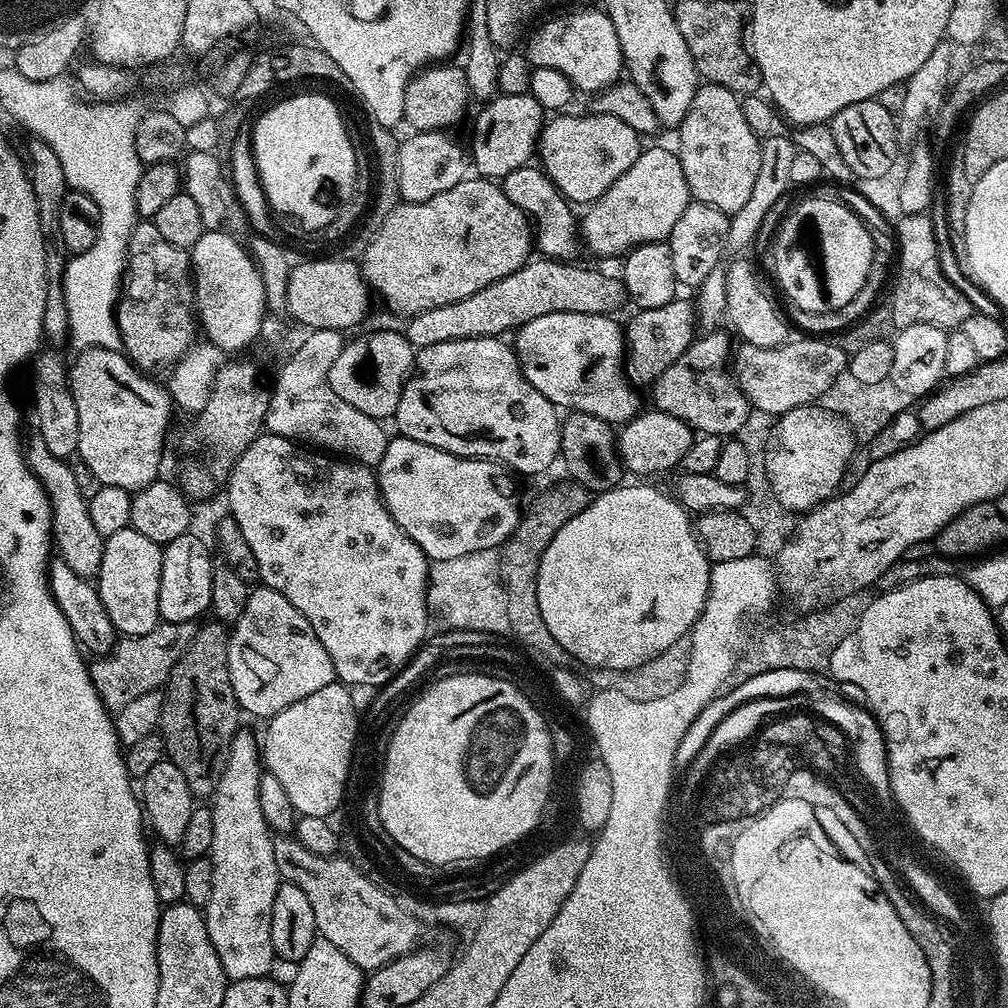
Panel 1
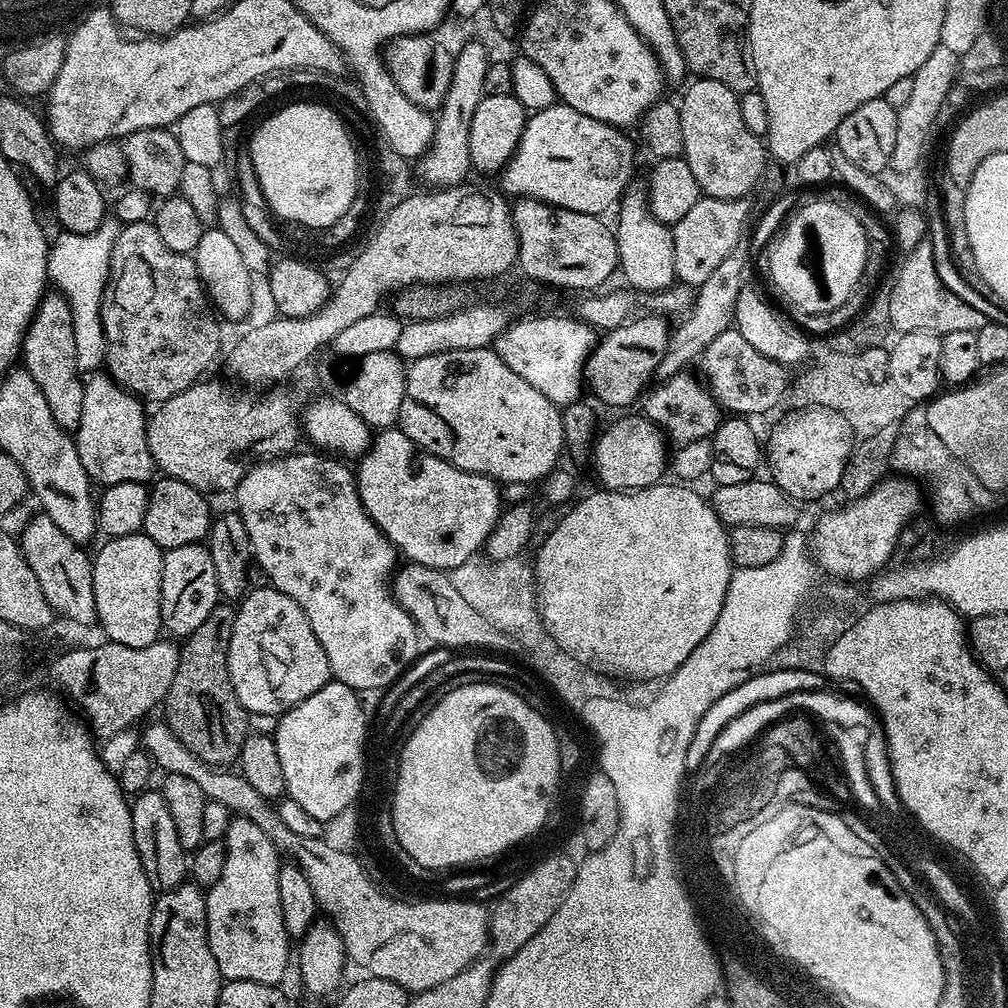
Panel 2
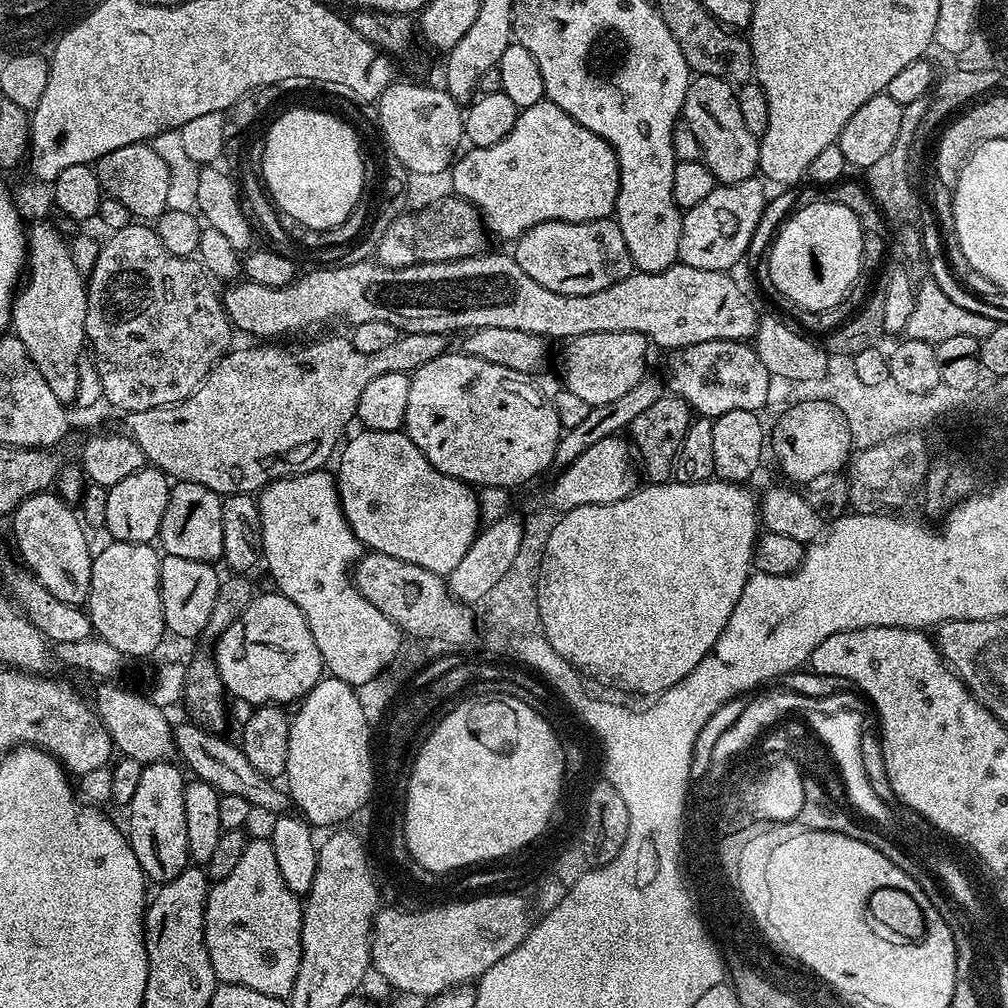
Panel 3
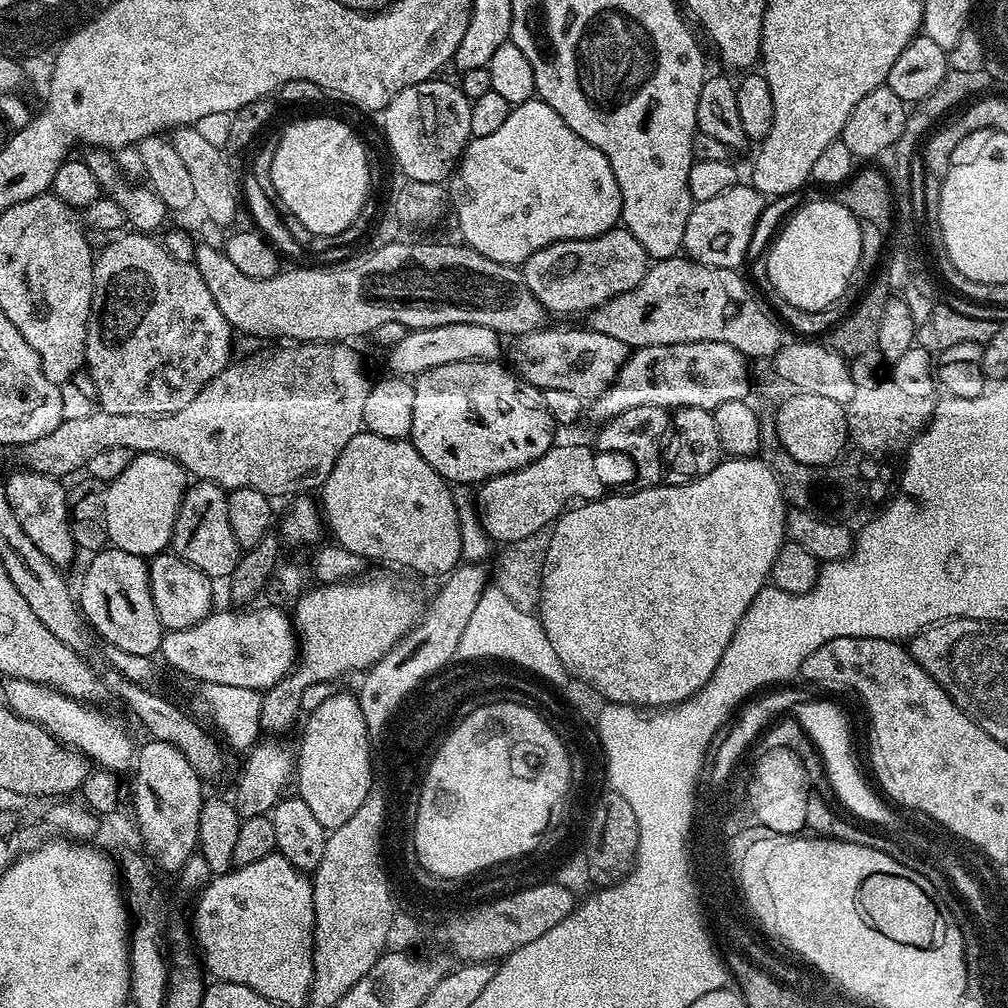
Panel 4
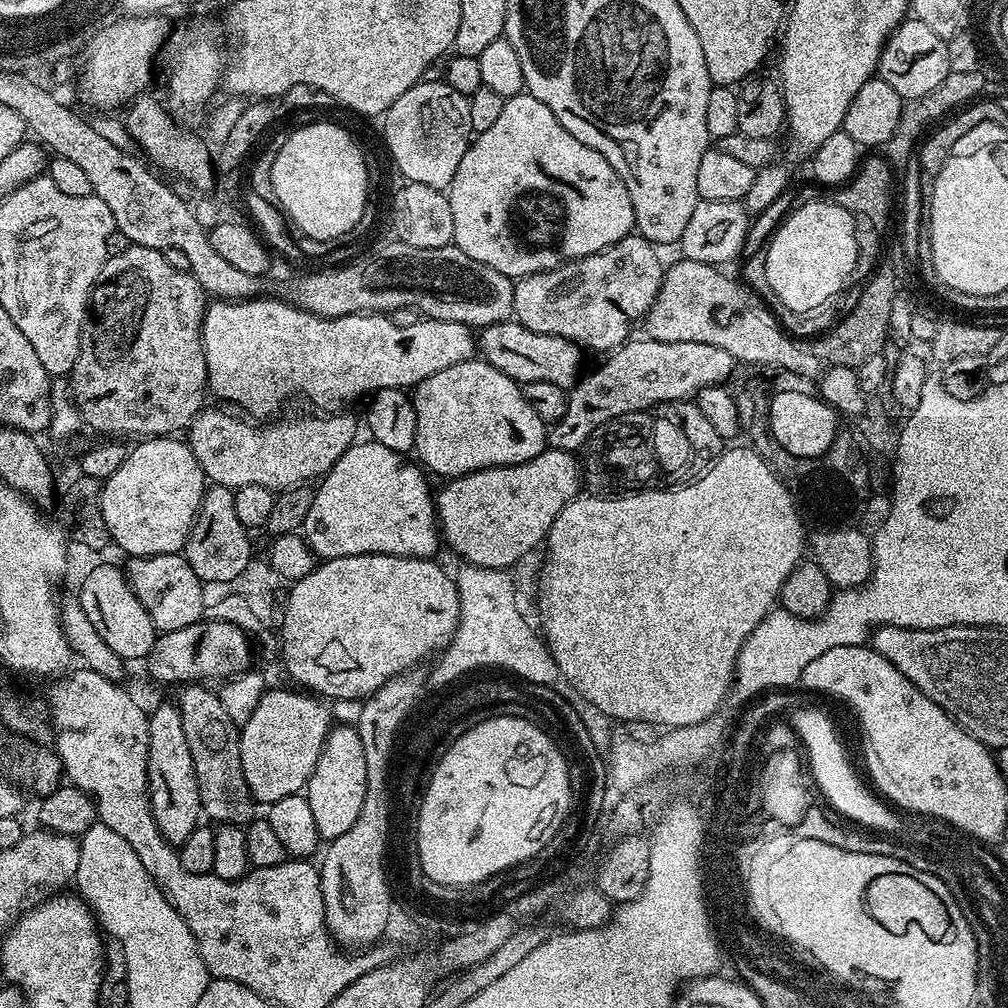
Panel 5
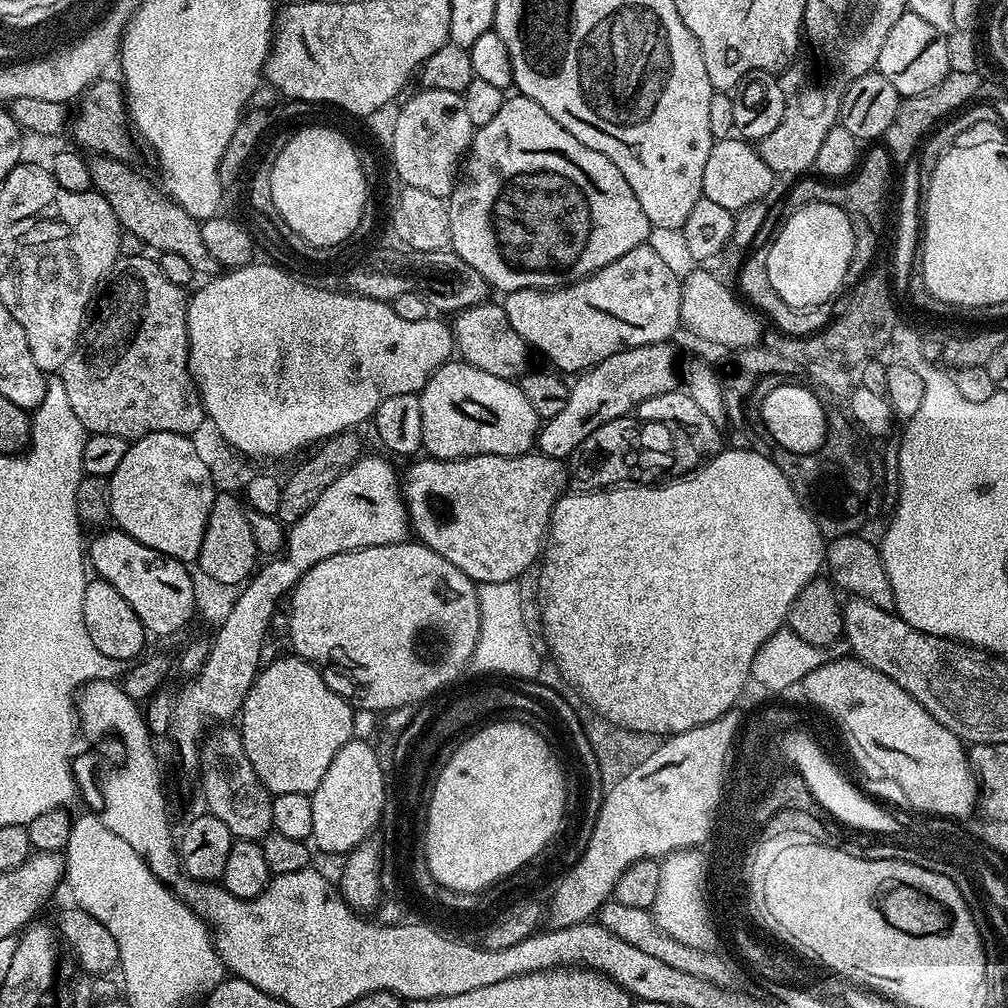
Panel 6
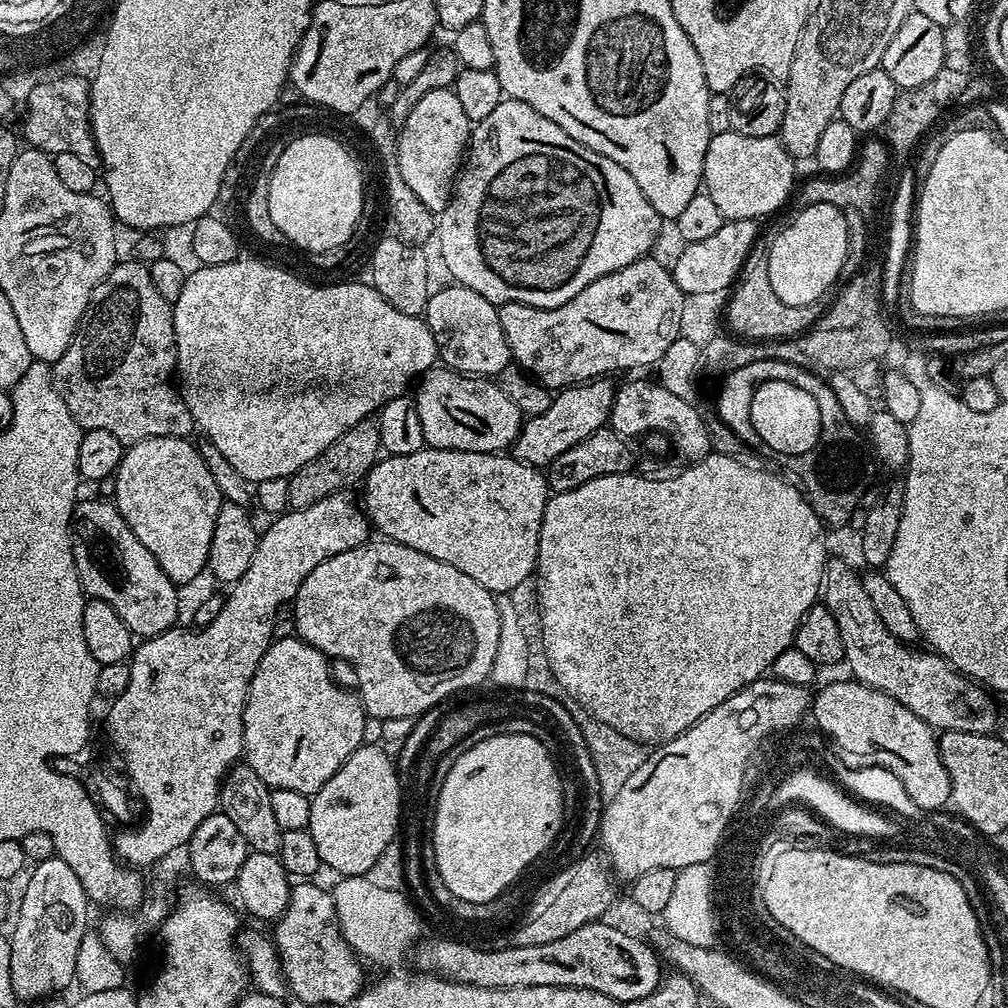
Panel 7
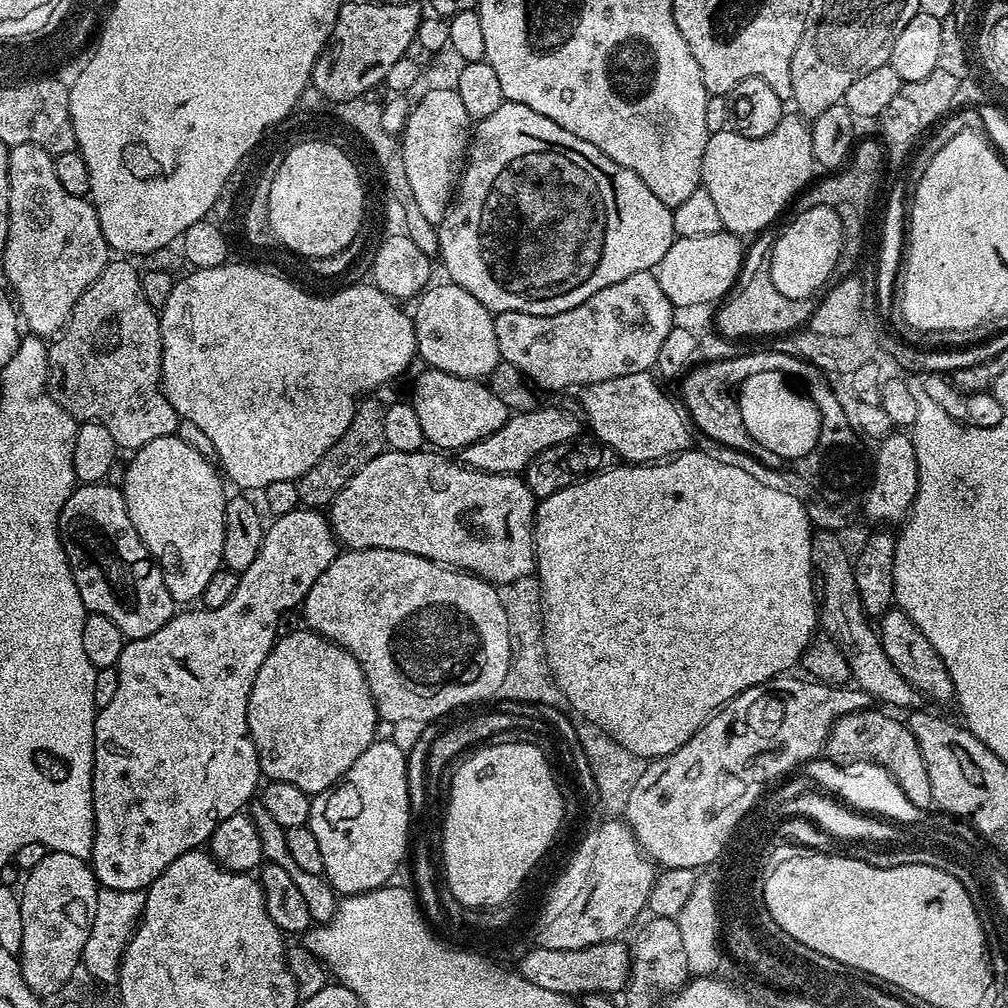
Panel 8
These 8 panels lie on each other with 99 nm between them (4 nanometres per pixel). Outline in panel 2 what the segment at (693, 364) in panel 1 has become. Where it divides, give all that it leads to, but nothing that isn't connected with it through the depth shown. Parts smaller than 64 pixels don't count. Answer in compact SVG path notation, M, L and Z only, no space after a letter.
M685 370L674 374L669 380L659 381L655 385L657 388L653 387L642 400L643 415L647 416L650 422L654 422L665 437L676 446L711 438L722 419L722 409L712 393L701 381L699 384L690 373L691 371Z

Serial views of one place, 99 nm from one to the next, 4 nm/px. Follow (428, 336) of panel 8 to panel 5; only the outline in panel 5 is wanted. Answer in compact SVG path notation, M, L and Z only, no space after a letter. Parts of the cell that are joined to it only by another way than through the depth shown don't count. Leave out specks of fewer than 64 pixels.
M515 319L503 320L500 324L487 324L478 332L478 352L488 363L493 364L523 386L534 382L550 382L568 390L581 379L580 355L582 349L573 340L550 334L538 334L524 328Z

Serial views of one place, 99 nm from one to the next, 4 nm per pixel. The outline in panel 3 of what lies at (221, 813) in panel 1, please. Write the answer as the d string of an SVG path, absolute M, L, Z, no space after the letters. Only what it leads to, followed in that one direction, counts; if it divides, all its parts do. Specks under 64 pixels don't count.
M249 839L248 845L242 850L242 858L238 858L238 866L234 866L234 870L230 870L230 874L226 874L226 878L215 881L208 890L208 901L206 902L206 910L204 911L204 945L210 954L210 966L214 966L214 974L217 981L220 984L246 986L250 990L258 990L258 994L270 994L270 998L287 1001L291 991L294 990L294 982L299 972L299 963L302 962L303 913L304 909L301 897L294 895L290 890L290 886L286 886L286 882L282 882L282 873L278 870L278 861L274 859L271 839Z

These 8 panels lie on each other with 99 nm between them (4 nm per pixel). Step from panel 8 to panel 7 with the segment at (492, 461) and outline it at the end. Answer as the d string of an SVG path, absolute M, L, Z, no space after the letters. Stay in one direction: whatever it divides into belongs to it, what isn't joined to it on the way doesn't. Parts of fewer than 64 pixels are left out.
M597 378L557 391L548 410L529 416L521 423L520 432L510 449L511 455L524 464L544 470L551 460L558 458L558 454L566 454L570 446L605 427L612 414L612 404L616 401L616 388L610 381L608 378Z

